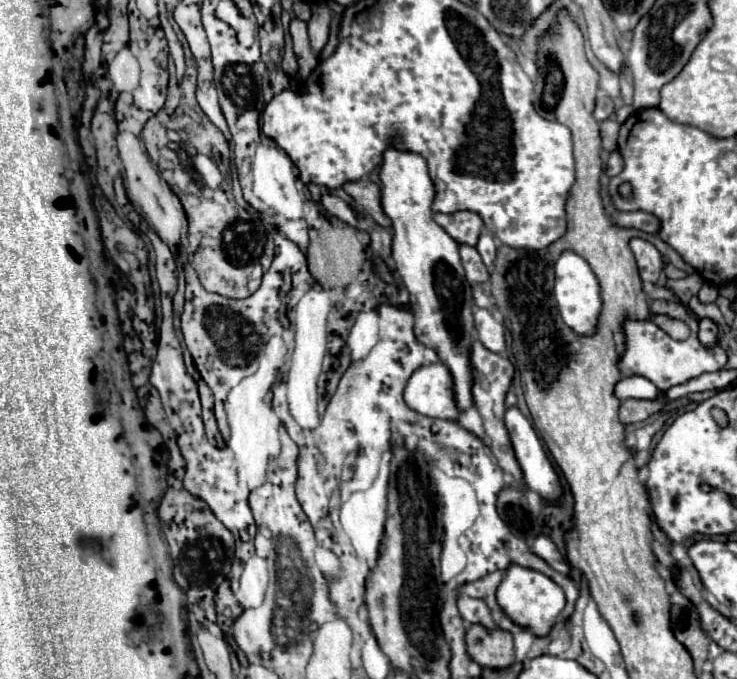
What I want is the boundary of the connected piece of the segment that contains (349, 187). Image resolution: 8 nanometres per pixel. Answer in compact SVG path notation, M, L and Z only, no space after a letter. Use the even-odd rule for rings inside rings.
M362 177L362 179L356 179L356 181L346 181L344 185L344 191L354 199L354 203L364 209L364 213L368 217L372 217L378 225L382 227L390 227L392 221L384 215L382 207L380 207L380 189L376 183L372 183L368 177Z

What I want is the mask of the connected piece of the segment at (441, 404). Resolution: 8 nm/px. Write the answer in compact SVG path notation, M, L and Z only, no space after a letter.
M442 361L420 367L408 381L404 401L426 417L456 421L462 411L456 405L454 381Z

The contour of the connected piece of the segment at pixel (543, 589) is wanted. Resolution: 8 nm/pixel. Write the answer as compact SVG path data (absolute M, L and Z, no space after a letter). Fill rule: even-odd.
M510 565L506 569L506 577L498 587L496 599L500 609L506 613L508 619L512 619L512 623L536 637L546 637L550 633L550 629L556 625L556 617L560 615L566 603L562 589L552 579L532 569L524 569L520 565Z

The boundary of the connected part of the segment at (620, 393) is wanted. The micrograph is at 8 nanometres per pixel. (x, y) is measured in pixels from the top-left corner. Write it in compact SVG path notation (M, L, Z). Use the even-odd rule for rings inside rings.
M624 377L616 385L616 397L620 401L626 401L626 399L656 401L660 397L660 391L644 377Z

